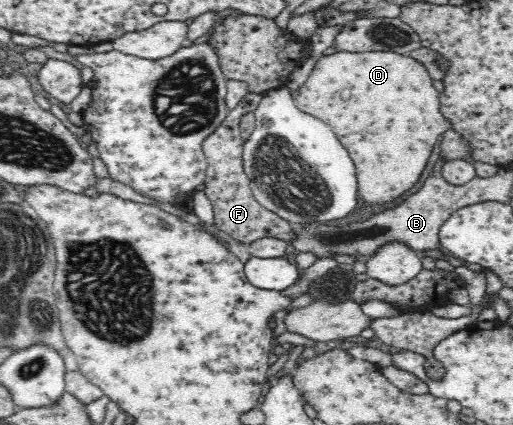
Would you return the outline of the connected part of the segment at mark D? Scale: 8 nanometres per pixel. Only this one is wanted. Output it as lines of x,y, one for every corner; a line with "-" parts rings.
334,52
325,57
320,57
312,67
310,76
304,81
304,84
297,88
295,102
300,110
306,111
308,114
314,114
318,118
322,118
328,126
332,124
334,132
338,134
340,142
346,146
348,154
352,156
354,169
356,170
356,179
358,180
358,197
366,204
384,205
390,203
397,198
400,198
407,190
410,190
420,179
428,161
430,160
431,152
440,135
444,135
451,128
450,123
440,111
440,103
438,98
438,90
432,85
432,78
426,67
417,60
408,57
407,55
392,53
392,52

